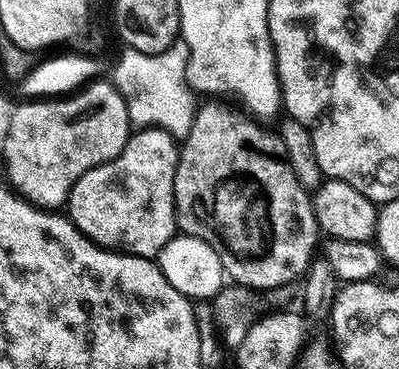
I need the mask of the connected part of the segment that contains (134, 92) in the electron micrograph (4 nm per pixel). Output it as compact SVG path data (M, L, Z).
M182 39L175 40L166 50L158 54L142 54L138 50L125 47L120 61L110 72L110 83L126 102L129 125L141 128L161 128L169 132L177 142L182 142L190 134L190 126L196 117L197 93L192 91L186 78L188 47Z

